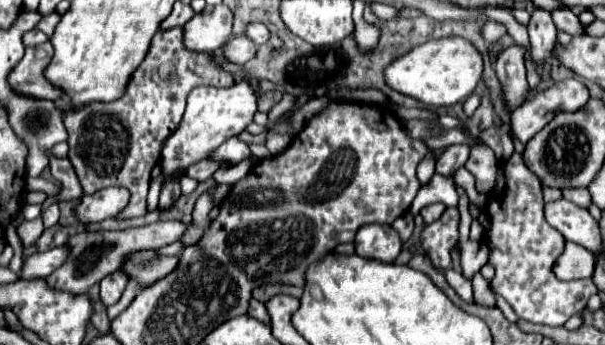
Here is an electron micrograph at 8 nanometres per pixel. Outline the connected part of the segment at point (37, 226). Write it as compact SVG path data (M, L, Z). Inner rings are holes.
M42 215L34 220L24 220L23 223L17 228L17 234L23 242L23 248L26 249L31 245L25 244L25 238L30 236L28 235L42 235L45 227L42 221Z

